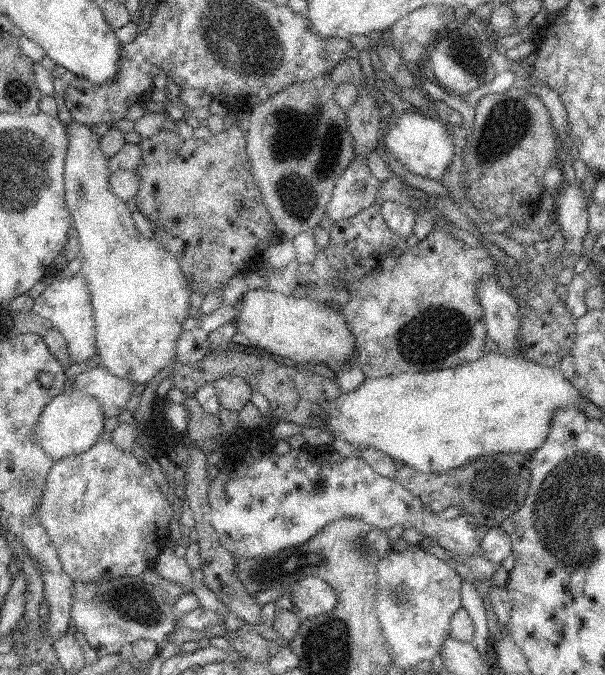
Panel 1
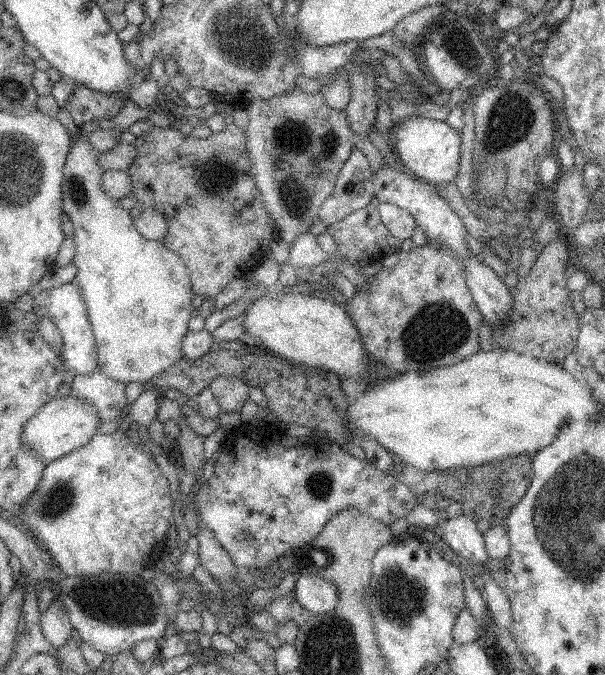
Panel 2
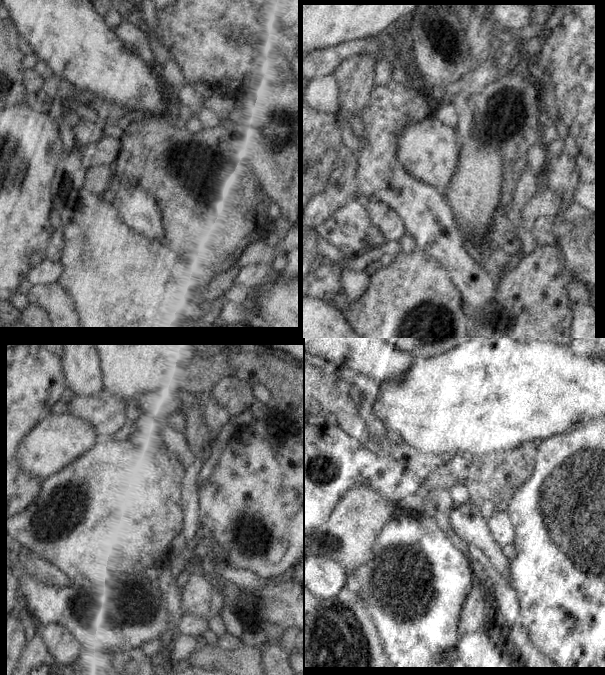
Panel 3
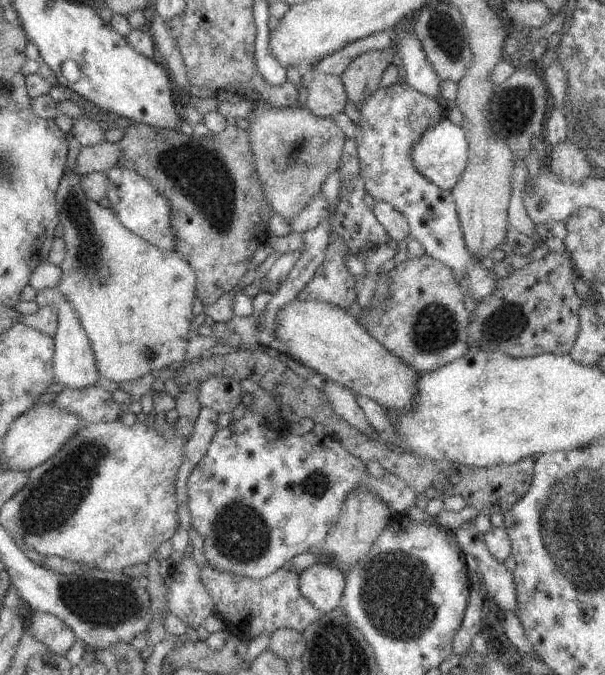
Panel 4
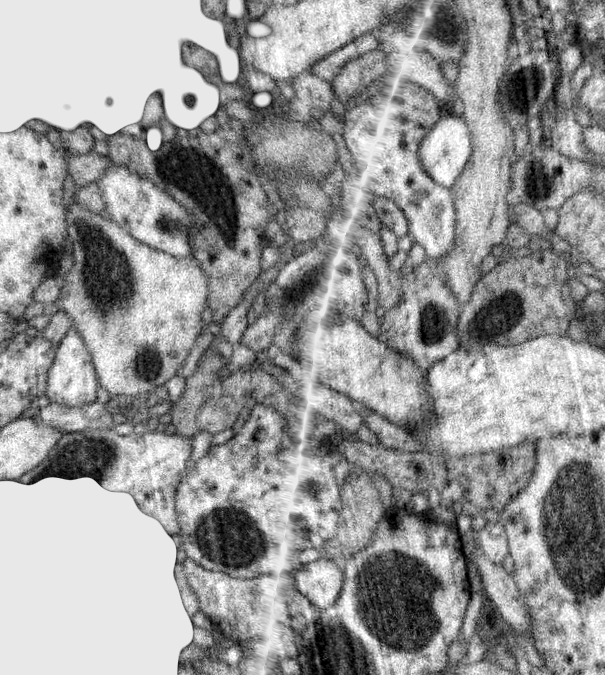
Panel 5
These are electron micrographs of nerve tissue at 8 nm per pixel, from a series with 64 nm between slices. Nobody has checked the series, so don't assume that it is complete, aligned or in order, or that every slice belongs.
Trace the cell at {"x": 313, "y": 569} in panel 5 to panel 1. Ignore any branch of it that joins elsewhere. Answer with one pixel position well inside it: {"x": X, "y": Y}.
{"x": 311, "y": 596}

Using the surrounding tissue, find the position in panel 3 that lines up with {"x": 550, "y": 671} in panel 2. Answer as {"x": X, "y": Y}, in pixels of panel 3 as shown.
{"x": 554, "y": 657}

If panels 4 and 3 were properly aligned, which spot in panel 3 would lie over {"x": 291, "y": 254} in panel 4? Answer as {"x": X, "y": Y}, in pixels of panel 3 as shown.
{"x": 287, "y": 237}

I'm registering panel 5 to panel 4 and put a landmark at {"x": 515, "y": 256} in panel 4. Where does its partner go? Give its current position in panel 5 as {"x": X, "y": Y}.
{"x": 511, "y": 247}

